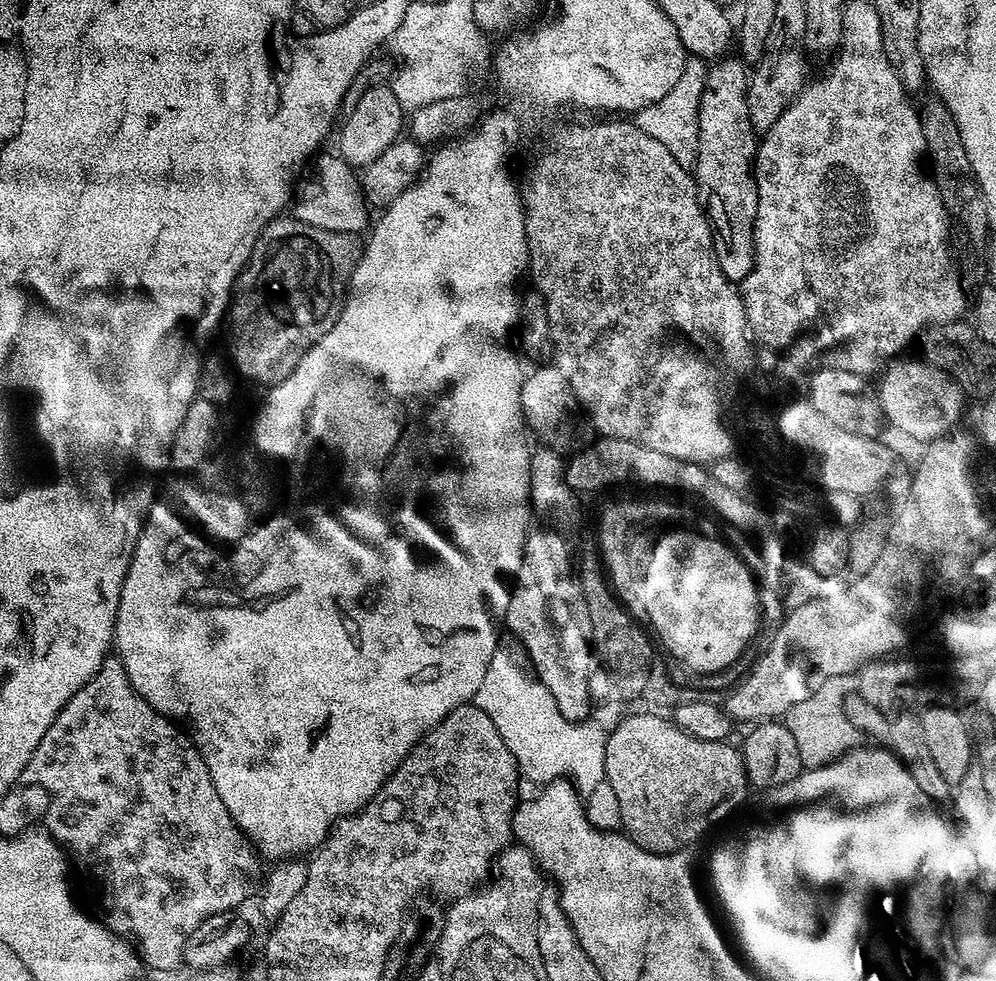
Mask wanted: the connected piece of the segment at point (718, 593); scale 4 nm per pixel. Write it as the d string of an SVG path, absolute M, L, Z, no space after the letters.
M668 530L653 543L652 553L648 555L648 565L644 567L644 605L648 615L647 623L656 631L655 639L664 643L664 648L676 660L681 660L688 668L696 672L720 672L731 669L744 654L745 648L753 643L756 629L760 626L760 594L757 581L752 581L752 572L720 541L716 536L704 536L698 530Z

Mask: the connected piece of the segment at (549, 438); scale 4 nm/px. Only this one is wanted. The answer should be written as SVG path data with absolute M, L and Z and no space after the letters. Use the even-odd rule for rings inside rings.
M536 366L533 368L536 369L525 375L522 386L522 410L524 411L527 431L535 439L537 436L540 439L537 441L541 445L555 450L564 450L564 447L571 440L576 443L576 446L583 445L589 439L590 428L581 419L582 412L576 403L574 390L570 390L570 382L566 382L562 370L558 370L555 366ZM579 416L581 421L576 420Z

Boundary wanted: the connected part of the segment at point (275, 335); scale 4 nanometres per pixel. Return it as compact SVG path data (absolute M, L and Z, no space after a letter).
M292 214L271 220L260 231L246 266L232 286L226 313L231 367L263 386L285 380L302 354L338 322L348 279L361 251L361 241L350 233L307 225Z

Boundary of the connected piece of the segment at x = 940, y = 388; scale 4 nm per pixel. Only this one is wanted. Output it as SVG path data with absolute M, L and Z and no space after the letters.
M892 358L888 365L879 373L880 384L875 385L876 395L880 398L880 410L885 421L888 420L900 432L905 432L912 440L921 440L927 442L936 440L940 436L946 436L952 429L960 423L965 411L966 393L964 389L959 388L956 379L948 372L942 371L938 366L929 364L923 358L917 360L900 360L904 358Z

